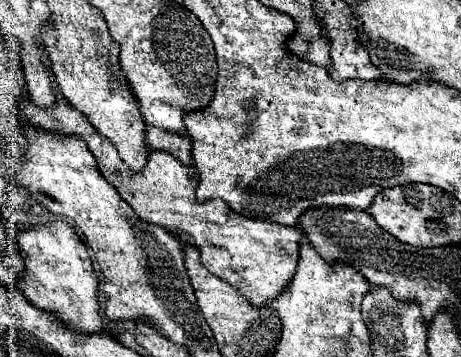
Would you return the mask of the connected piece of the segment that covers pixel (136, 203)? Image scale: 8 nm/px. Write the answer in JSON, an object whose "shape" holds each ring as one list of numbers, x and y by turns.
{"shape":[[57,86,55,96,59,96,61,102,55,104,55,112,39,112,37,108,31,108,31,102,25,96,23,116,27,118,27,122,31,126,35,124,43,130,59,132,63,136,81,136,87,142,91,154,95,156,101,174,117,188,121,198,135,210,141,220,149,224,159,224,163,228,185,228,185,236,181,232,175,232,175,238,183,244,197,246,201,250,201,264,211,274,235,286,253,308,263,308,267,300,275,300,285,292,299,264,299,238,303,238,301,230,261,220,247,220,235,214,231,208,225,208,223,200,209,200,199,204,195,200,195,168,181,164,167,152,153,150,149,154,147,166,141,172,131,172,121,162,111,142,99,132,95,132,95,128,81,112,67,104]]}

